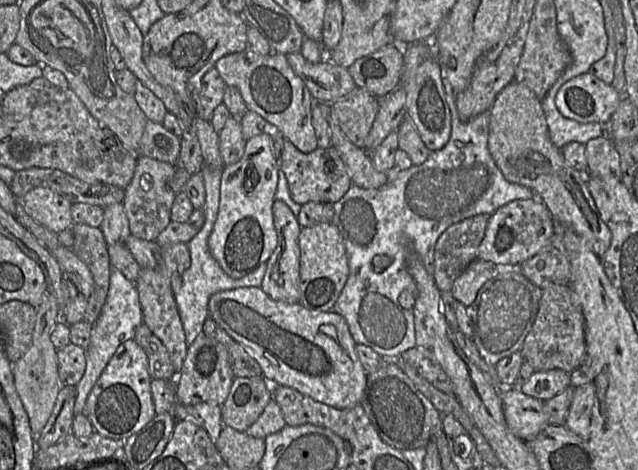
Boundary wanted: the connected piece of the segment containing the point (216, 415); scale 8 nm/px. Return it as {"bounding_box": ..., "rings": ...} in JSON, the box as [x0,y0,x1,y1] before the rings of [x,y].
{"bounding_box":[173,402,224,443],"rings":[[[202,402],[191,406],[176,403],[173,415],[176,420],[193,421],[202,426],[214,443],[224,426],[221,406],[215,403]]]}

